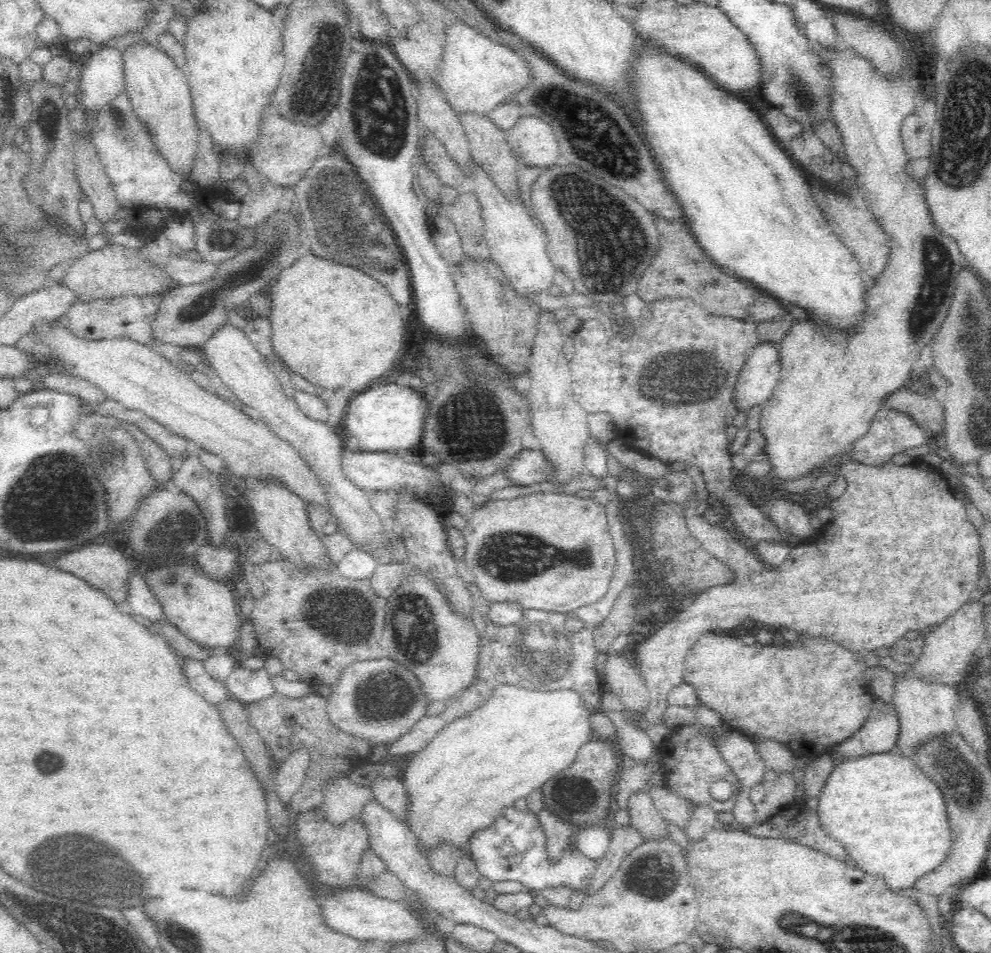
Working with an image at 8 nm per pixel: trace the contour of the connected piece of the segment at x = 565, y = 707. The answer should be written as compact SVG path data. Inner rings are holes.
M498 684L486 704L441 728L421 751L410 757L400 779L406 797L400 818L414 836L420 858L430 864L430 858L446 846L465 851L472 838L490 830L503 809L512 807L519 798L528 798L533 790L570 766L580 746L589 741L590 729L584 714L586 711L572 692L538 694Z

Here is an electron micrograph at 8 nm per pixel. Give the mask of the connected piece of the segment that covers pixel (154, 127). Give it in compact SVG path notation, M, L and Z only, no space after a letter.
M144 37L142 42L134 42L131 43L128 47L124 48L122 52L120 51L120 60L122 61L123 66L123 77L125 82L125 92L129 96L129 99L131 100L132 106L134 107L134 110L136 111L137 116L140 118L141 122L144 122L146 126L148 126L148 129L150 130L150 133L153 135L153 140L157 142L157 144L161 147L161 153L165 154L165 157L169 159L169 162L173 164L174 170L176 171L190 171L192 167L192 162L194 162L194 154L196 154L196 120L194 116L194 110L192 110L192 93L190 90L190 86L186 84L187 77L185 70L181 70L179 66L175 64L173 59L171 59L165 52L162 52L162 50L159 49L158 46L156 46L155 42L151 42L151 44L147 44L144 42Z

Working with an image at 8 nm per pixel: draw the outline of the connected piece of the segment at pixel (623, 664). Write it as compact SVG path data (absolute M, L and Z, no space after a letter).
M608 657L603 683L608 684L610 692L618 697L624 714L636 717L644 714L650 696L632 661L624 657Z

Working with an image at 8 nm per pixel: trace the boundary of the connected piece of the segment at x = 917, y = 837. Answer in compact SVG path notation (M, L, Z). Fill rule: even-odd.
M898 751L839 763L818 797L816 809L821 830L846 848L860 871L872 878L882 878L893 893L902 894L914 888L926 874L938 872L944 864L950 864L954 840L944 796L938 786L922 774L922 770L918 770L908 758L898 756Z

